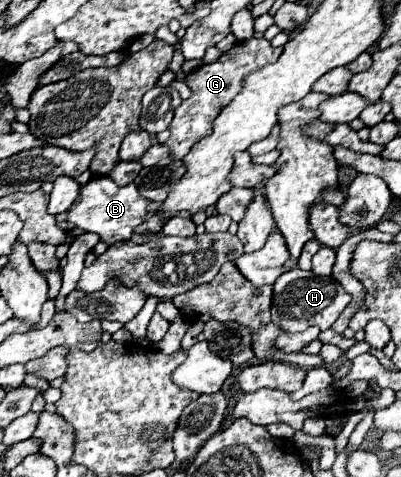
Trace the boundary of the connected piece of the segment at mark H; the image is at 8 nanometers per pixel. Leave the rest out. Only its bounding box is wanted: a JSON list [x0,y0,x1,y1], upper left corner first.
[271,268,351,334]

